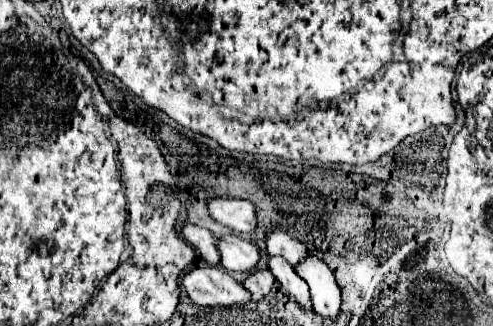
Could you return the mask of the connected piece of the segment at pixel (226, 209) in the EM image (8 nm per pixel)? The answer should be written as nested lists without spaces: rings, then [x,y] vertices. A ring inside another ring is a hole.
[[[217,197],[209,201],[209,211],[219,223],[227,225],[235,233],[253,235],[253,231],[257,229],[257,211],[251,201]]]

